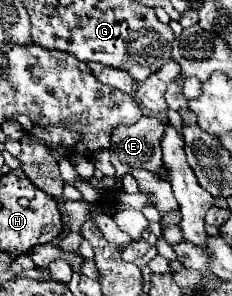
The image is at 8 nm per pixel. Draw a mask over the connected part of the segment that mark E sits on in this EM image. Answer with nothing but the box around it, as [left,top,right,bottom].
[110,117,166,177]

